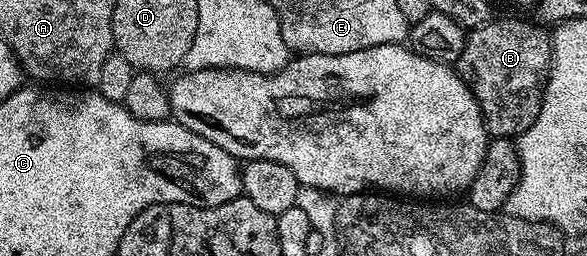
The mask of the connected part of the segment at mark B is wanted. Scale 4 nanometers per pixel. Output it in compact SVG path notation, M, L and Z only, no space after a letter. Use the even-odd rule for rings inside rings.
M491 18L487 24L469 29L466 45L456 62L456 71L468 90L472 90L491 137L517 138L536 122L536 114L540 114L542 91L550 75L551 37L534 24Z

